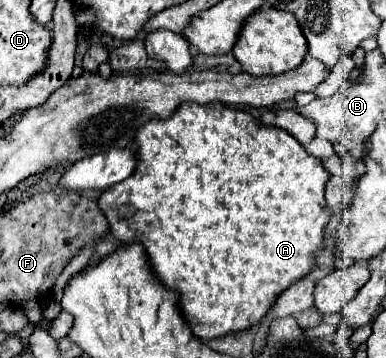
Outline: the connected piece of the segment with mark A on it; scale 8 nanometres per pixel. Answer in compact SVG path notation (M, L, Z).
M183 103L177 107L177 111L167 119L151 119L149 123L141 125L135 133L137 143L137 167L129 175L127 181L109 187L103 191L97 199L99 209L109 221L111 235L121 243L141 243L147 261L151 261L151 271L157 275L157 279L171 291L179 295L179 309L183 319L189 323L191 331L201 339L215 339L223 337L227 333L249 329L251 325L259 323L261 317L269 311L269 307L275 303L277 295L285 291L291 283L299 281L303 275L309 273L313 261L313 253L321 247L325 225L331 219L331 209L325 205L325 183L329 179L329 173L321 165L321 159L311 157L305 147L287 131L279 127L269 127L259 123L249 111L243 109L229 109L223 103L211 103L211 105L197 105L197 103Z

